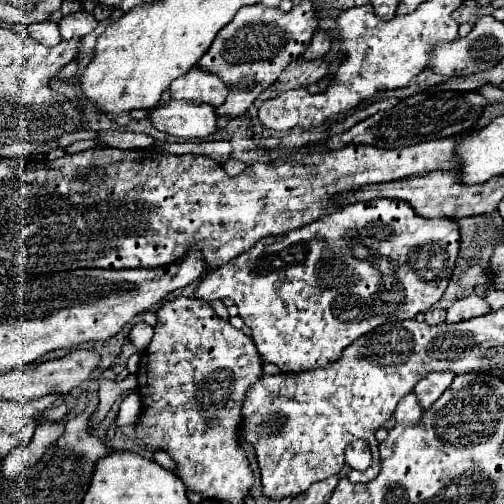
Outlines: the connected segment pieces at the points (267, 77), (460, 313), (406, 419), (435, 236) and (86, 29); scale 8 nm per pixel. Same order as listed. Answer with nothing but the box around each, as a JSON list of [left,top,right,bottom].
[[199,1,317,115],[447,295,489,323],[395,393,423,425],[195,199,461,373],[59,11,98,39]]

